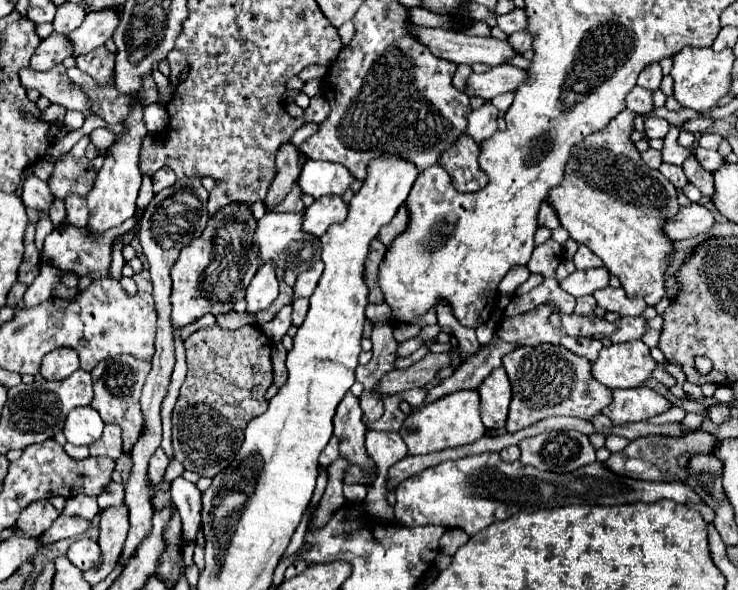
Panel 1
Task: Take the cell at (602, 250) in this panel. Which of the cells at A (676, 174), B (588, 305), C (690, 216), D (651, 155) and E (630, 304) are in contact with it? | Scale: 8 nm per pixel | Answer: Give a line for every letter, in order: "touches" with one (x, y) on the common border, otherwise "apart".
A: touches (667, 179)
B: apart
C: touches (663, 223)
D: touches (646, 164)
E: touches (633, 296)

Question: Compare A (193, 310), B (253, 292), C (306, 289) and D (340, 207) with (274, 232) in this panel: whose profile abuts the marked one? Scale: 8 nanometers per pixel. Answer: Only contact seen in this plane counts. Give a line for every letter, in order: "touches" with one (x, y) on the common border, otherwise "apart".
A: touches (255, 245)
B: touches (272, 265)
C: touches (308, 268)
D: touches (303, 229)

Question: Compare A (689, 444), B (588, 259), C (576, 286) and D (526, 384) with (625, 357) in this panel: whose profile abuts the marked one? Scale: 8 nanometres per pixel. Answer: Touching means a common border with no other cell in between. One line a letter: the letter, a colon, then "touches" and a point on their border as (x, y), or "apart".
A: apart
B: apart
C: apart
D: touches (598, 380)

